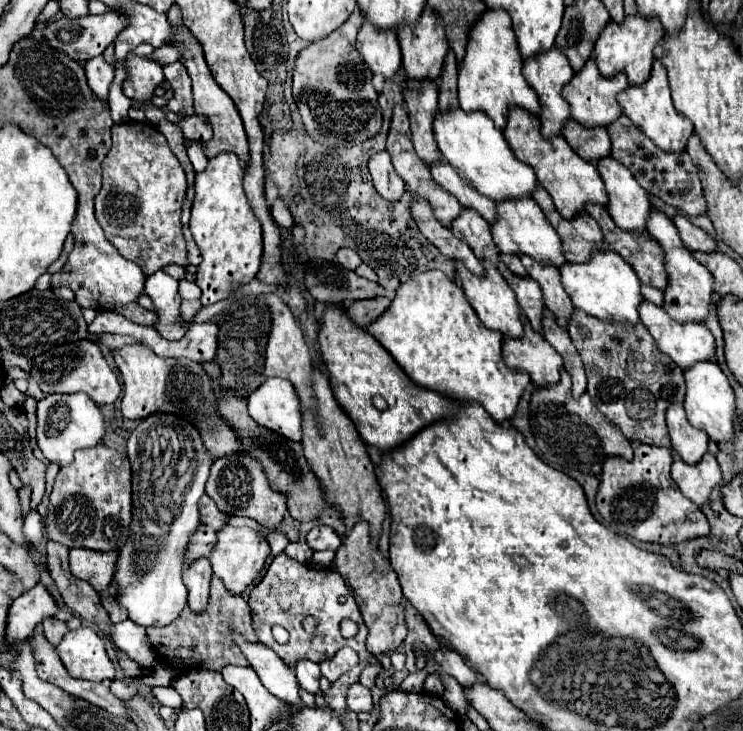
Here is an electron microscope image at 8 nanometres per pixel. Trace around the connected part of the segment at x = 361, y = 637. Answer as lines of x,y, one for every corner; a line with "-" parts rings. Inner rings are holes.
285,552
277,554
267,570
267,574
263,576
263,580
251,590
249,594
249,606
251,606
251,616
253,616
253,628
255,628
255,634
257,638
267,644
269,648
273,648
289,666
295,666
297,660
313,660
313,662
323,662
323,660
329,660
337,654
339,648
343,646
351,646
357,654
359,654
359,664
355,668
351,668
349,672
345,672
341,678
339,678
339,686
337,686
337,708
331,708
333,712
337,714
345,714
349,712
347,708
347,690
353,682
359,682
359,676
363,672
363,668
369,664
369,662
379,662
375,654
369,654
367,646
365,646
365,640
367,640
367,626
361,618
361,612
357,608
357,604
353,602
353,596
351,596
351,590
345,586
343,578
331,570
331,568
315,568
311,564
301,564
297,562
295,558
287,556
-
339,596
345,596
347,602
341,604
337,598
-
305,616
315,616
319,620
317,628
313,634
305,632
301,622
-
343,618
351,618
359,624
359,632
355,638
351,640
345,640
341,634
339,634
339,622
-
273,626
283,626
287,632
289,632
289,642
287,644
277,644
271,630

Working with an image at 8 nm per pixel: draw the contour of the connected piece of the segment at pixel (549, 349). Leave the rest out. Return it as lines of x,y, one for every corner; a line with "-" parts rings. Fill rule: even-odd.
523,318
523,322
525,322
525,336
519,340
505,338
503,342
505,364
511,370
527,372
537,388
557,384
563,358
541,334
537,334
529,326
527,318

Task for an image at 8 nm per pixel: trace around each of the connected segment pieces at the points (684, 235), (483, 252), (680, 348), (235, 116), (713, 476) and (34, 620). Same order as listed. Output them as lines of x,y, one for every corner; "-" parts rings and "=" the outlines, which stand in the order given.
675,216
673,218
679,234
681,234
681,240
683,244
691,250
691,252
715,252
717,250
717,242
705,234
701,228
693,226
685,216
=
463,210
459,218
451,224
455,238
469,244
469,248
487,262
495,262
495,242
491,238
491,226
473,210
=
643,300
643,304
639,306
639,316
641,316
641,322
645,324
645,328
655,338
659,350
665,352
681,370
689,370
689,366
693,366
697,362
715,362
715,338
705,324
693,324
693,322
679,324
673,318
669,318
669,314
663,308
659,308
647,300
=
181,26
181,28
173,28
173,42
179,42
185,46
185,54
181,56
181,62
185,64
191,80
193,80
193,110
199,114
209,116
211,126
213,126
213,138
209,142
205,142
205,154
207,158
213,158
219,152
235,152
243,164
243,168
247,168
249,164
249,142
247,142
247,134
239,116
237,106
233,104
233,100
223,92
223,88
213,80
209,66
203,58
203,50
199,46
199,42
193,38
193,34
=
673,452
673,458
675,462
671,466
671,478
675,480
683,496
693,500
699,508
703,508
709,502
711,490
723,482
723,474
715,456
707,452
703,460
695,466
685,464
675,452
=
39,582
27,594
21,594
17,600
13,600
7,618
7,642
25,640
37,628
37,624
41,624
43,618
55,616
57,610
59,606
55,598

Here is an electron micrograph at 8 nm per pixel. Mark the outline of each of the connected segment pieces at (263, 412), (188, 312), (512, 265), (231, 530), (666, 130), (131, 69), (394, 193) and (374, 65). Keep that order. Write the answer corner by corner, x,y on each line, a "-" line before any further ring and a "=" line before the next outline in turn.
267,378
267,382
249,396
249,414
255,422
277,430
285,438
301,440
301,406
289,380
=
193,300
193,302
183,302
181,304
181,320
185,322
185,324
189,324
189,322
193,322
193,318
195,318
195,314
199,312
199,308
201,308
201,302
199,300
=
497,252
497,260
505,262
513,274
517,274
517,276
521,276
521,278
527,278
527,270
525,270
525,266
521,264
519,256
513,256
513,254
501,254
501,252
=
225,524
217,534
217,544
215,544
209,560
211,560
213,572
225,582
225,586
231,592
241,594
261,572
269,552
271,552
271,548
269,548
269,544
267,544
267,540
261,532
257,532
253,528
247,528
247,526
=
661,62
653,64
651,70
651,78
643,84
643,86
629,86
625,92
621,92
617,96
623,114
637,126
643,130
643,134
647,138
651,138
661,150
673,154
673,152
685,152
687,140
693,134
693,124
681,116
671,102
671,92
669,92
669,82
667,82
667,72
663,68
=
129,52
123,68
127,70
127,78
123,82
123,92
131,100
149,100
153,88
163,80
163,70
157,62
147,56
=
377,152
369,160
369,172
375,190
389,202
397,202
405,192
405,182
397,176
391,166
391,156
387,152
=
363,22
357,36
357,50
373,74
389,80
401,66
401,52
395,32
381,32

